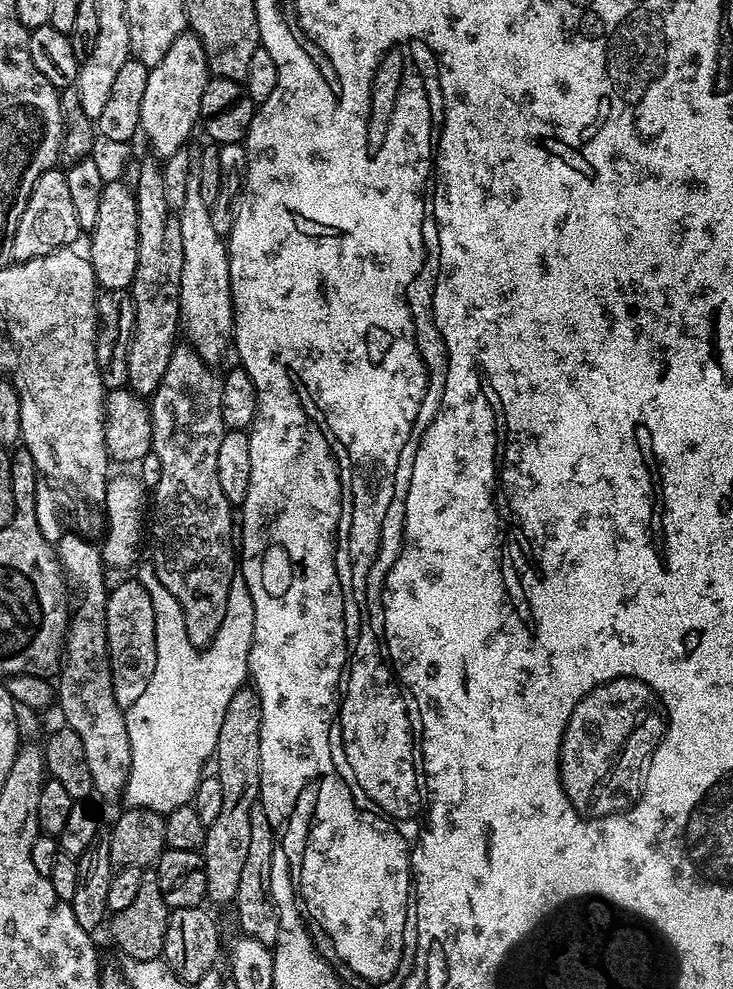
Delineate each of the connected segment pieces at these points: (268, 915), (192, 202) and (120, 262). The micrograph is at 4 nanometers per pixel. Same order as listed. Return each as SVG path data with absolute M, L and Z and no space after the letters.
M257 802L254 810L250 810L250 847L246 854L246 863L242 866L242 878L238 881L234 909L236 908L240 932L271 948L275 947L280 929L280 915L272 897L270 882L275 845L270 818L266 818L266 810Z
M198 174L190 177L189 184L186 185L185 201L178 209L177 216L183 244L182 275L179 283L181 327L183 333L185 331L188 336L186 338L189 345L195 349L199 356L208 363L216 364L225 354L227 348L229 351L234 338L232 291L230 290L227 243L214 230L211 205L203 201Z
M123 179L105 183L102 190L102 202L98 202L98 222L90 229L92 245L86 248L86 255L92 269L97 285L104 290L131 289L134 270L138 266L138 210L136 209L136 194L131 187L124 185Z

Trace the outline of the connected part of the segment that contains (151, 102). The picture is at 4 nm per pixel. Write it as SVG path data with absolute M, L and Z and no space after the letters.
M191 30L174 38L174 46L166 50L166 58L158 66L148 69L146 98L142 98L140 132L160 158L167 158L185 147L192 127L197 127L202 106L202 90L210 79L206 50Z

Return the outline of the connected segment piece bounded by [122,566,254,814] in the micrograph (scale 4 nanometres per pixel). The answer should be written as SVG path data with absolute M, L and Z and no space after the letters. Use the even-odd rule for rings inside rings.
M144 566L138 579L154 604L156 661L145 692L124 714L126 734L130 738L130 774L122 800L129 808L167 814L178 806L192 803L200 777L206 772L204 763L216 755L218 730L222 718L226 718L230 700L249 679L254 598L250 598L244 577L239 574L234 577L226 602L226 618L222 618L222 626L207 648L198 649L186 634L184 615L174 594L158 582L151 567Z

